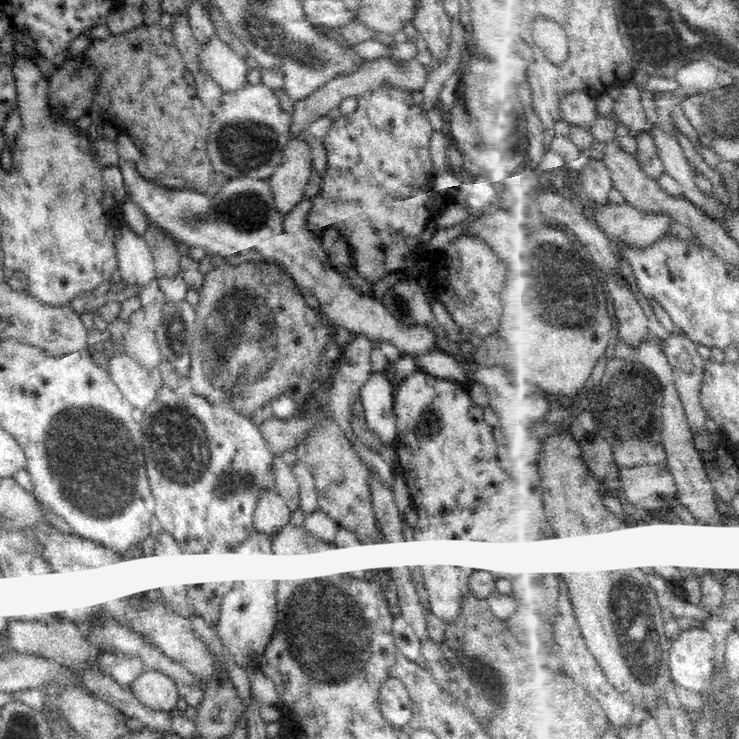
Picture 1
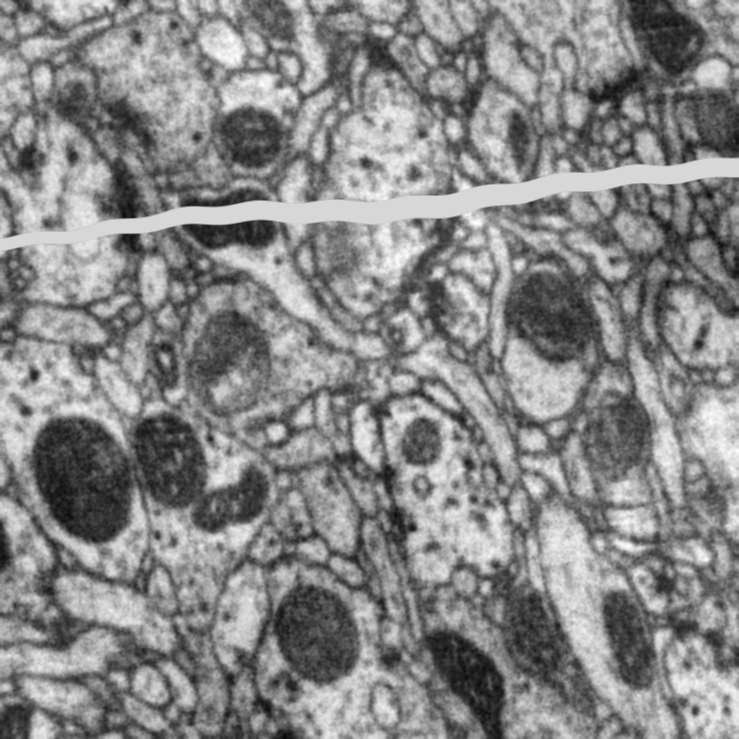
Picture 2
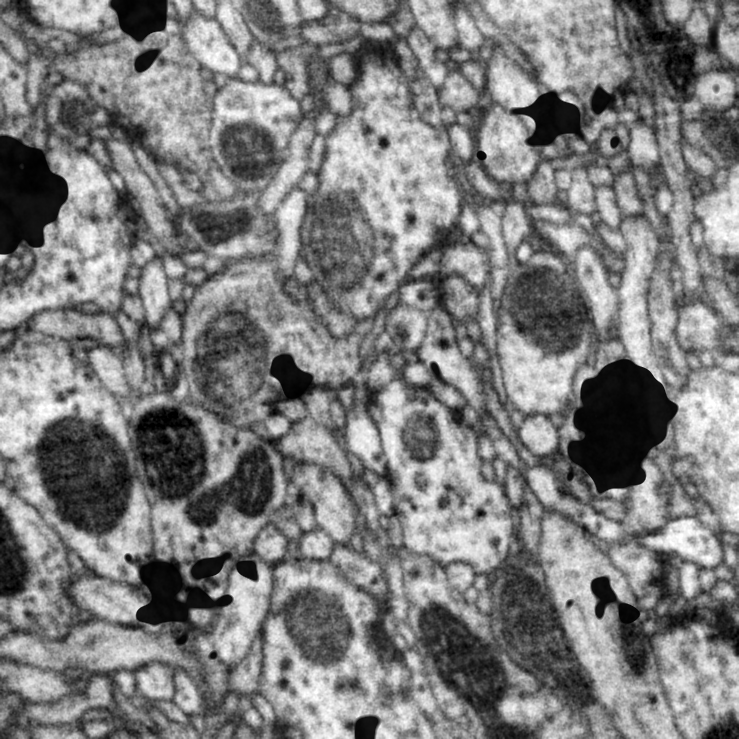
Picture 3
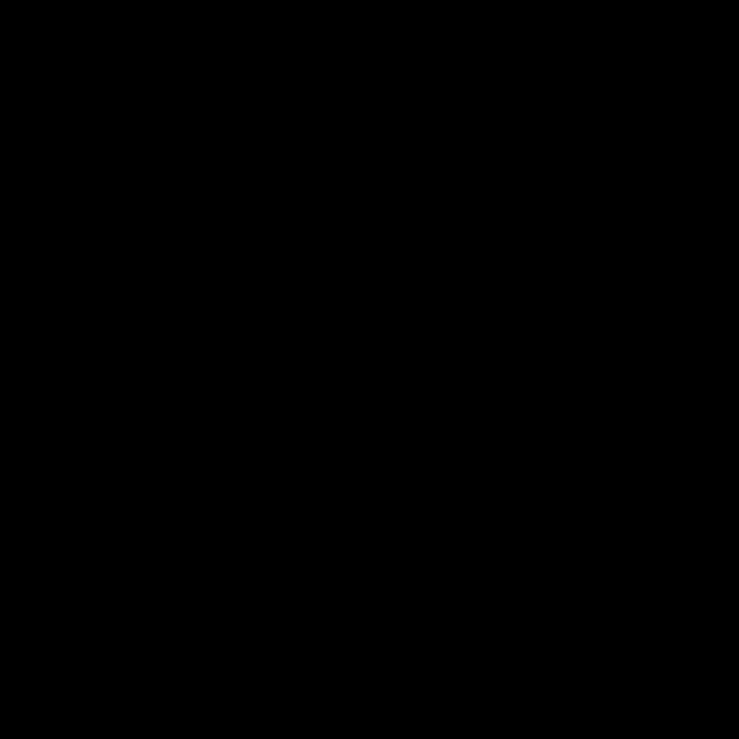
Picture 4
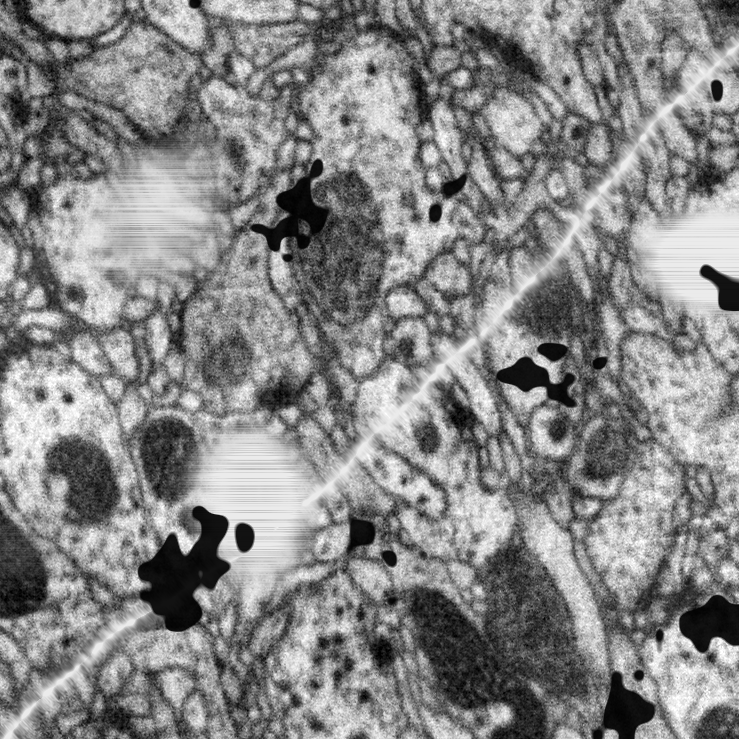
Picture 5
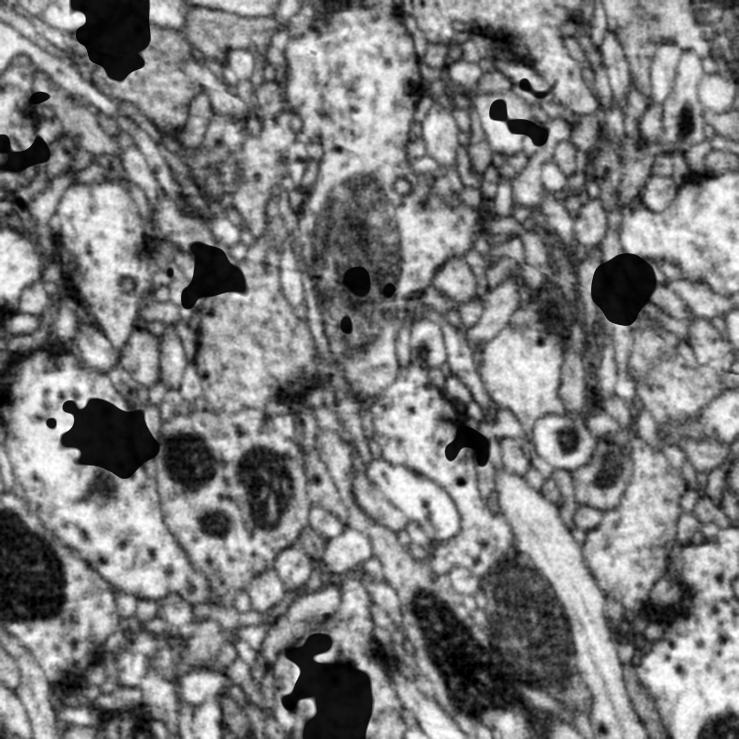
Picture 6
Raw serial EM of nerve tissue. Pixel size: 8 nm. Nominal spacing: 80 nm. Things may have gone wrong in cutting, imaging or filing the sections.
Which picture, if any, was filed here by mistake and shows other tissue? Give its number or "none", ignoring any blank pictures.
none

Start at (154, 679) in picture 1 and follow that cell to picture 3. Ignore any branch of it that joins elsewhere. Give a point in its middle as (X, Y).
(156, 681)

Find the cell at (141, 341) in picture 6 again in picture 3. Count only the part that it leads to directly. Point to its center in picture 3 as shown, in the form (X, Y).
(69, 324)

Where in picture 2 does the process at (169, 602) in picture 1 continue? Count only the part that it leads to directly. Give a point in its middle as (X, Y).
(160, 588)

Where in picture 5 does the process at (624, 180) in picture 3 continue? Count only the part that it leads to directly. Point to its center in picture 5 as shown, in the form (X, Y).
(615, 217)

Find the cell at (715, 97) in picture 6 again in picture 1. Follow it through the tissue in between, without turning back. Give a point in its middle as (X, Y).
(700, 74)

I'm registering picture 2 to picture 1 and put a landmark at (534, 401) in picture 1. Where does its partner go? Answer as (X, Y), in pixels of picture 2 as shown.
(528, 430)

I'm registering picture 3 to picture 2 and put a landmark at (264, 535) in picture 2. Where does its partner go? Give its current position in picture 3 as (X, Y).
(263, 525)

